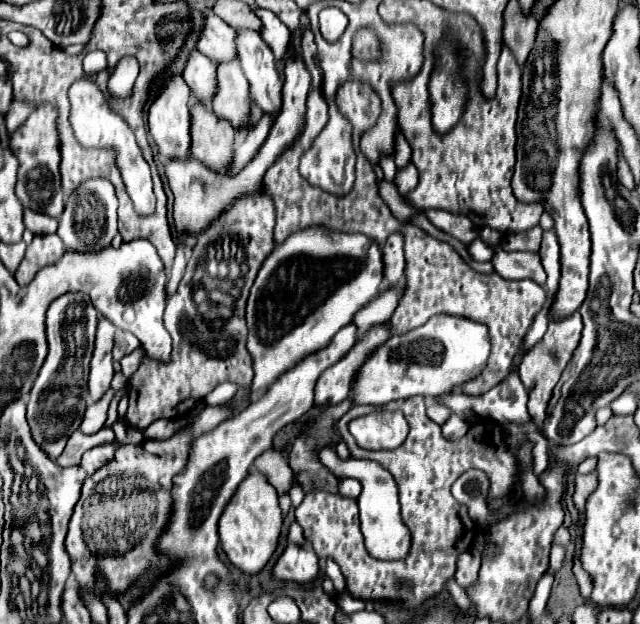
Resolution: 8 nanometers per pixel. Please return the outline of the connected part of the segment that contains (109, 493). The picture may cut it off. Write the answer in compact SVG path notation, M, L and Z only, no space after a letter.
M207 406L171 440L145 440L137 446L119 444L113 460L89 476L83 484L65 540L73 560L71 570L81 586L99 592L95 584L95 566L99 566L107 576L111 590L123 592L151 564L151 558L155 556L153 540L159 538L171 510L171 478L183 470L191 442L229 416L231 410L227 406Z

